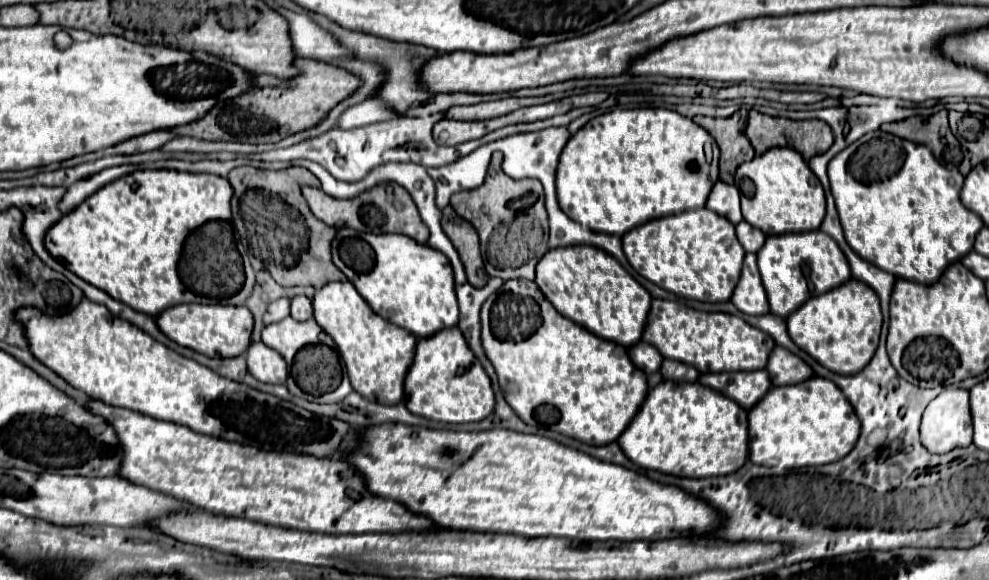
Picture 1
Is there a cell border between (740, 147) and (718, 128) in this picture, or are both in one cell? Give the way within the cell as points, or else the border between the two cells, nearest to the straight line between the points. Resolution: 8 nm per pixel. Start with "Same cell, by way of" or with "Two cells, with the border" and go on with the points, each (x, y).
Same cell, by way of (726, 143)

